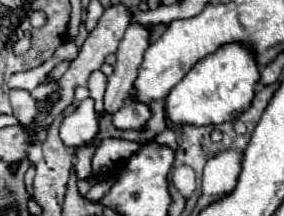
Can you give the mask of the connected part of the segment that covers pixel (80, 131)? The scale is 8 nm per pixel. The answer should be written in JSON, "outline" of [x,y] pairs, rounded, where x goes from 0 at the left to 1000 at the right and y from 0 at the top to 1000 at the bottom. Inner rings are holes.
{"outline":[[[320,454],[292,463],[257,528],[222,546],[222,565],[208,583],[208,630],[215,630],[222,667],[250,676],[250,685],[335,667],[342,620],[349,620],[349,565],[335,546]]]}

